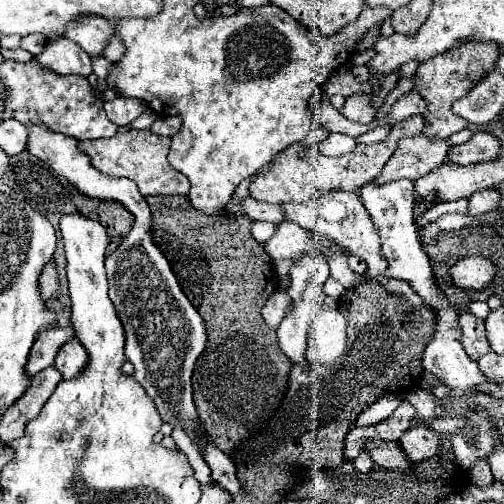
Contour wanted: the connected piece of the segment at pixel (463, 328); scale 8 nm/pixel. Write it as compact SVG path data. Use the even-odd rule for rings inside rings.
M459 313L459 341L463 345L463 349L469 353L471 359L479 359L483 357L487 351L491 351L489 343L487 343L487 337L485 337L485 325L479 317L475 317L473 313Z

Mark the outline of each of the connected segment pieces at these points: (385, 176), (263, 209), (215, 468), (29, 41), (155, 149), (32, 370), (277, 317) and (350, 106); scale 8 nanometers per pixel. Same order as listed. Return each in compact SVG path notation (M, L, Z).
M427 135L401 139L391 159L385 163L377 183L387 183L393 179L419 179L431 173L435 167L441 167L451 149L449 139L435 139Z
M247 195L243 201L239 201L239 209L243 211L243 215L247 215L249 219L255 219L255 221L281 223L281 219L285 219L283 211L277 205L271 205L265 201L255 201L251 195Z
M213 441L207 443L205 451L203 451L203 459L205 463L211 467L211 477L217 479L229 493L233 495L243 495L245 489L243 489L243 483L235 477L237 475L237 469L235 469L235 463L225 455L221 453Z
M30 34L21 41L21 47L37 56L44 51L46 38L42 34Z
M131 129L127 133L115 133L109 139L87 139L77 141L79 151L89 155L93 167L107 177L127 177L137 183L139 193L147 195L187 195L189 179L169 165L165 159L165 137L151 131Z
M71 325L67 327L51 327L51 329L45 329L39 333L35 345L33 345L33 351L29 355L29 375L35 375L39 371L43 371L45 367L53 365L55 363L55 357L59 353L59 349L75 339L75 329Z
M277 291L269 297L269 301L263 307L263 319L265 323L269 323L269 327L277 329L277 325L281 323L281 319L289 313L291 306L291 298L287 295L287 291Z
M351 95L351 97L347 97L341 113L347 119L357 121L357 123L363 123L363 125L371 123L373 117L375 117L375 109L371 107L367 95Z

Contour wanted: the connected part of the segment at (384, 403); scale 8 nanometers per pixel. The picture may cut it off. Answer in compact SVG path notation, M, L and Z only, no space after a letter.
M391 395L391 397L381 397L377 399L373 405L369 405L359 417L357 417L357 423L359 427L363 425L373 425L373 423L381 423L383 419L389 419L391 417L391 411L395 411L401 403L401 397L399 395Z

